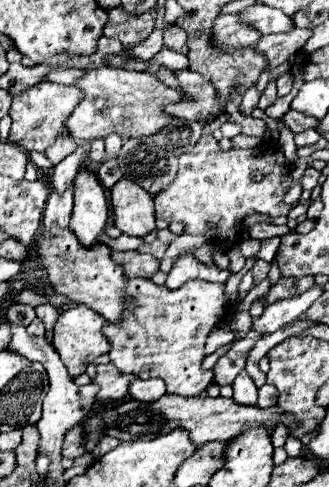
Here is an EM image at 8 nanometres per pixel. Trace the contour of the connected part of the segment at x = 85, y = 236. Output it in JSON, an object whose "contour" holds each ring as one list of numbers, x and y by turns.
{"contour":[[81,168,73,184,75,184,75,208,69,228,75,232,77,240,83,246,93,248,101,244,99,236,105,232,105,224,109,218,107,198,99,180,85,168]]}

